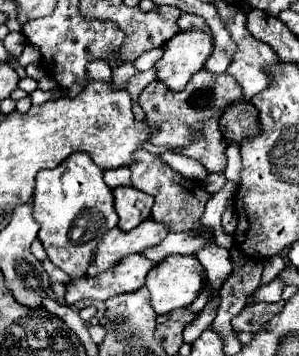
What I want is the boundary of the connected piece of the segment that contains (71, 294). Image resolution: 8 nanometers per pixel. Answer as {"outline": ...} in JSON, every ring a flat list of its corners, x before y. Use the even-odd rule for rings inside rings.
{"outline":[[128,255,108,271,96,275,96,277,80,277,72,279,66,285,66,303,72,305,80,299,98,299,106,301,108,297,136,291,144,285,146,273,154,267,152,261,148,261,142,255]]}

